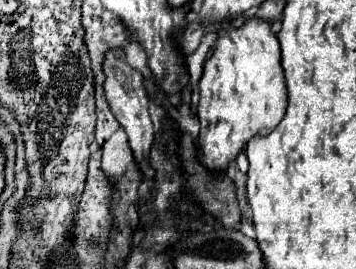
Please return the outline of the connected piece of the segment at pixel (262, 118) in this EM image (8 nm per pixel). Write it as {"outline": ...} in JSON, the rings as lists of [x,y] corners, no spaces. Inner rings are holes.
{"outline":[[[248,17],[238,27],[234,21],[224,23],[216,31],[216,43],[212,55],[204,63],[198,89],[200,161],[210,171],[220,171],[246,147],[252,135],[270,133],[284,117],[288,87],[280,63],[280,43],[272,23],[260,17]]]}

